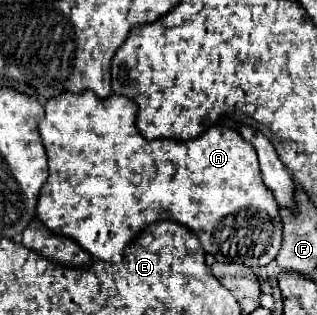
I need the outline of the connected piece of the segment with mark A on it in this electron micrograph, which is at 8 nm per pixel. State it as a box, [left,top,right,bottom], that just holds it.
[36,92,282,268]

